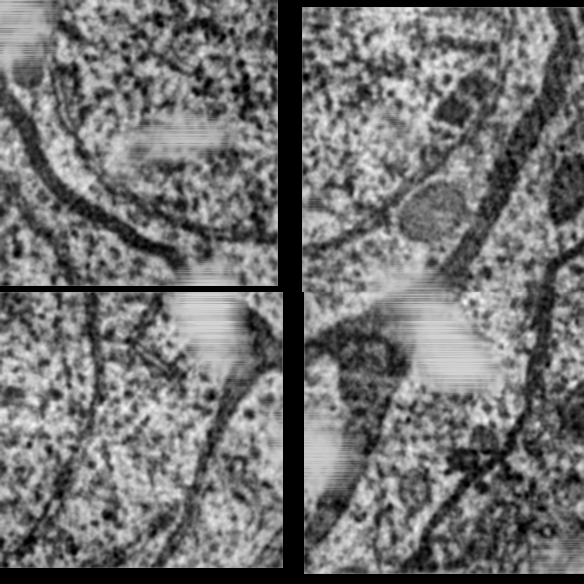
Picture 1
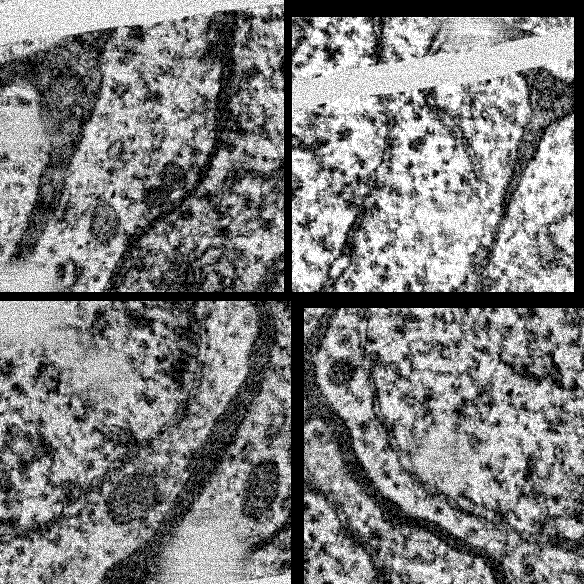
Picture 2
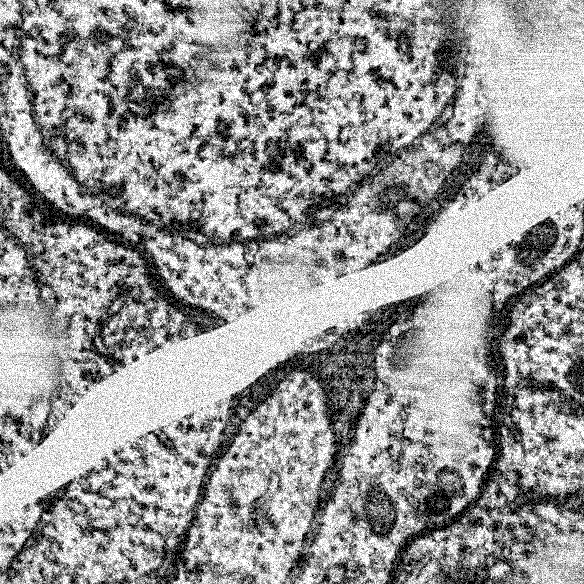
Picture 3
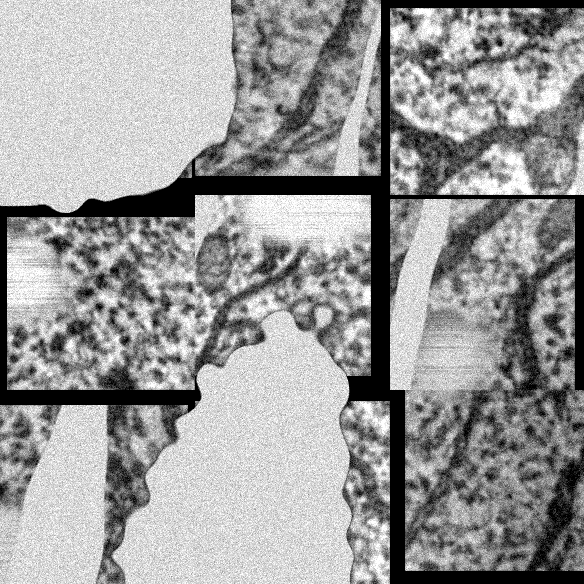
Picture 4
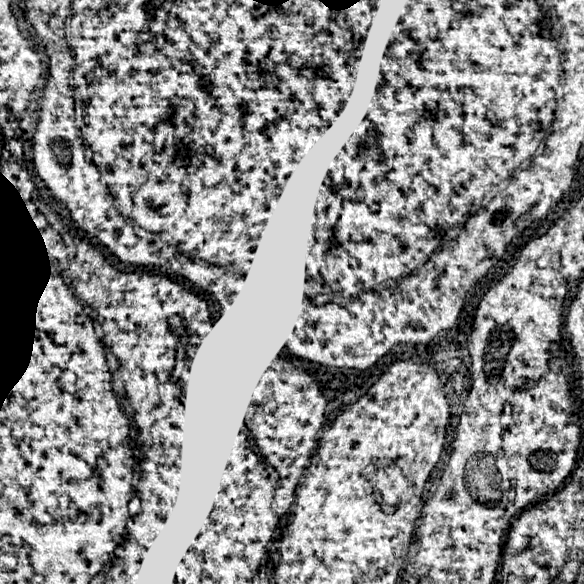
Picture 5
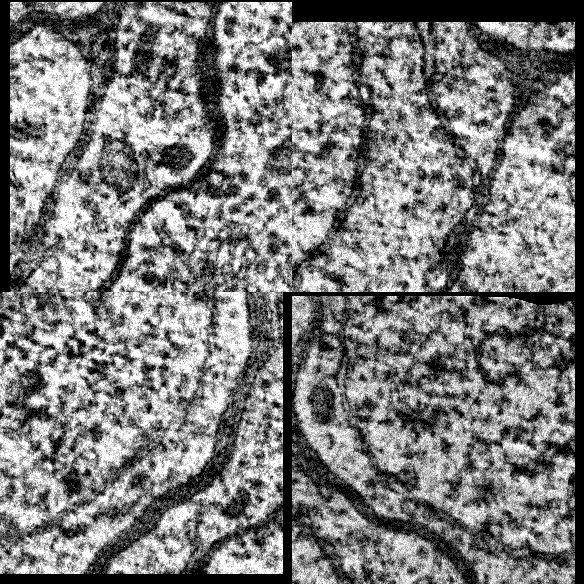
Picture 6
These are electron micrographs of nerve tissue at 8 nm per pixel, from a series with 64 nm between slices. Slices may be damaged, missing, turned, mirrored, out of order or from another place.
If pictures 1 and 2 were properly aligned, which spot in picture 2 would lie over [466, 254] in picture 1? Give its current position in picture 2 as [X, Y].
[163, 541]

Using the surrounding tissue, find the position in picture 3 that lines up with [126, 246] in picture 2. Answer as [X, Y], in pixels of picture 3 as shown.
[403, 550]

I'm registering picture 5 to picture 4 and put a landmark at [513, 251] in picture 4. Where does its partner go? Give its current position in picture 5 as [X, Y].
[563, 254]

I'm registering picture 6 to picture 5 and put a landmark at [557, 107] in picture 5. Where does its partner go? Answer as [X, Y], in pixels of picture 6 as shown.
[201, 373]

